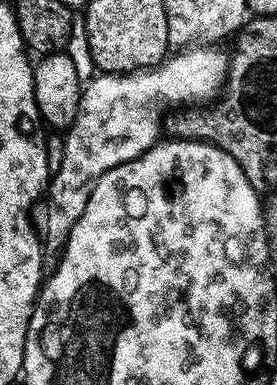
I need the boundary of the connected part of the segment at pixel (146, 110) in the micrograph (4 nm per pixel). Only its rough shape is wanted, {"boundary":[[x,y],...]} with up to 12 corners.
{"boundary":[[193,45],[83,84],[46,188],[52,235],[92,184],[161,138],[163,107],[208,105],[230,55]]}

